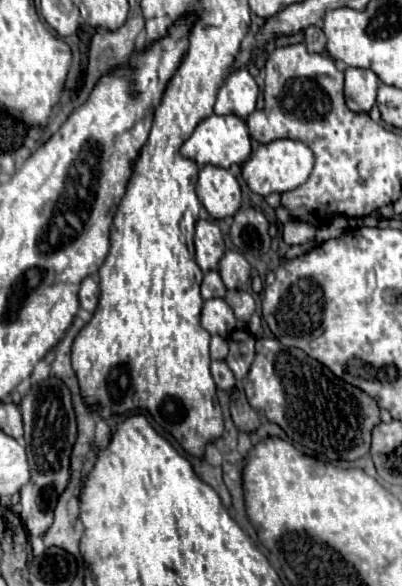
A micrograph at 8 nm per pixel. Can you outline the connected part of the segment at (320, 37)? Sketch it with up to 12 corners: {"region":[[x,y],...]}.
{"region":[[309,26],[305,44],[309,52],[325,50],[325,34],[319,26]]}

